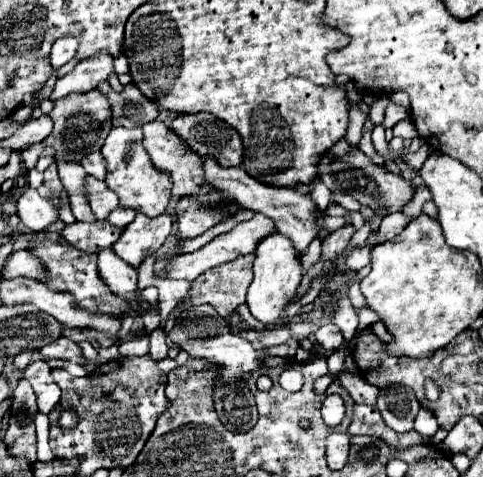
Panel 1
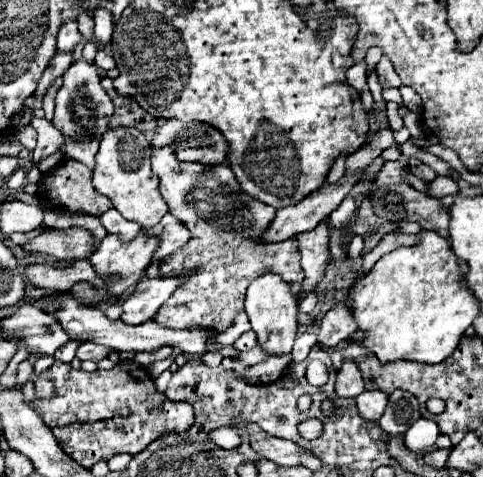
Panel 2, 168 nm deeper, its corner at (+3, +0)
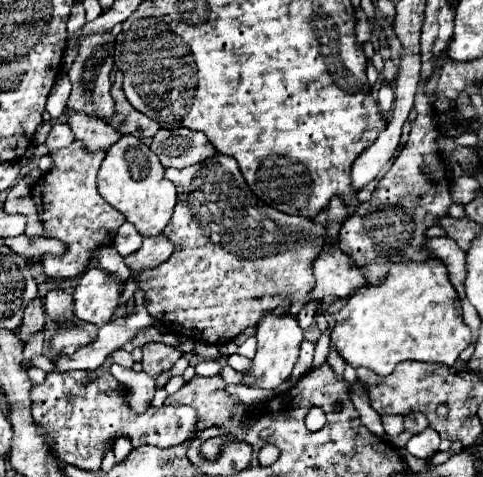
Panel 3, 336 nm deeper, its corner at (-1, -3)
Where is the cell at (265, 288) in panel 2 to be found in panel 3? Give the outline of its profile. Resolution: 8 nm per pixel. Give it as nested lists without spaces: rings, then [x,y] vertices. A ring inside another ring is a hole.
[[[267,314],[261,318],[255,336],[257,336],[257,354],[251,360],[251,368],[243,376],[243,384],[263,390],[275,390],[291,376],[291,370],[299,358],[299,344],[303,340],[303,330],[299,328],[293,316]]]

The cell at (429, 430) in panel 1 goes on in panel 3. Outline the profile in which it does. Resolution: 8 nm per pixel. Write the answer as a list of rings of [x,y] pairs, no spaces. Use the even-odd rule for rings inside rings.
[[[427,428],[419,434],[415,434],[409,442],[407,442],[407,452],[415,458],[423,458],[423,460],[429,460],[435,452],[439,452],[439,436],[437,432],[433,432],[433,428]]]

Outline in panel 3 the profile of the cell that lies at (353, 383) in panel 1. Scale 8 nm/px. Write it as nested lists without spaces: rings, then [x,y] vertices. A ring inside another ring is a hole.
[[[383,416],[381,420],[387,436],[399,436],[403,432],[403,416]]]

